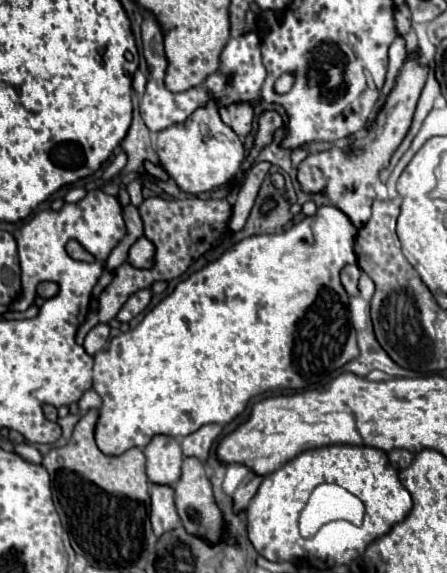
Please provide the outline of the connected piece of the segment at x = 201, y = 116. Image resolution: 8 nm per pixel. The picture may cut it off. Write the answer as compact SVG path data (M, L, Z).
M210 99L204 107L198 107L184 123L170 125L156 135L156 153L162 167L186 193L204 193L228 183L244 161L244 147L240 137L222 123L218 115L216 99Z

